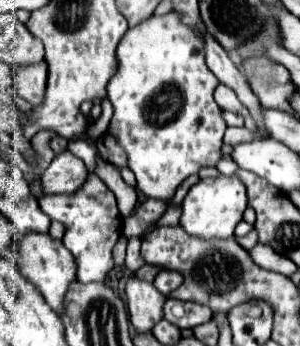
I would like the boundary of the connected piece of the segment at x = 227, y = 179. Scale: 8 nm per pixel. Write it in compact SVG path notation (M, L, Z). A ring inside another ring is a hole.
M217 174L215 178L203 178L191 190L187 192L183 200L183 214L181 214L181 226L199 238L229 238L233 236L235 226L243 220L243 212L247 208L247 188L243 188L243 182L235 176Z

